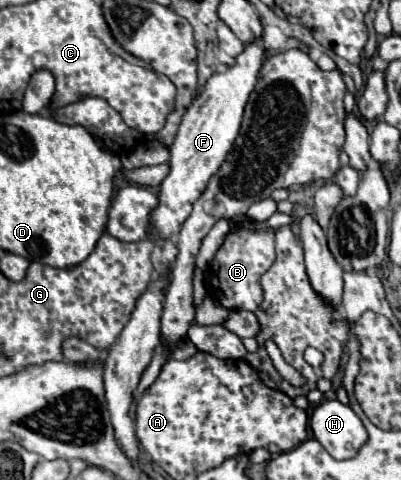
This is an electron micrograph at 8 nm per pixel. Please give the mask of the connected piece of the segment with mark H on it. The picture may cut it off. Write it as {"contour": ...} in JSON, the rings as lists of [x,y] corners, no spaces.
{"contour":[[[324,400],[314,406],[310,414],[310,428],[314,438],[336,460],[356,456],[360,446],[368,440],[362,420],[350,406],[338,400]]]}

